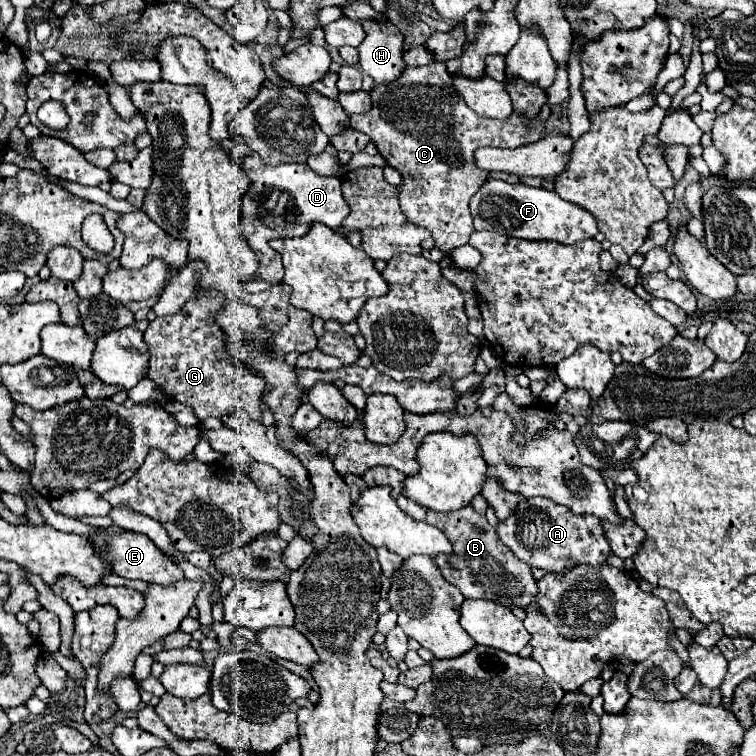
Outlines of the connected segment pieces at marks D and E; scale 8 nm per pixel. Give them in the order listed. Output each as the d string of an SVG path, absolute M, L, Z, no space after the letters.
M248 152L244 156L242 168L244 168L244 172L250 178L248 190L238 200L238 206L242 210L242 232L244 232L250 248L258 256L258 262L260 262L258 280L268 280L272 284L278 284L282 280L282 260L280 260L280 254L270 248L268 240L272 240L272 238L304 236L308 232L308 228L312 226L312 222L322 222L328 228L338 230L350 210L348 210L348 204L346 204L346 200L342 196L342 190L340 190L342 186L340 186L340 178L338 176L320 176L314 170L310 170L306 164L268 166L268 164L262 164L262 160L260 160L260 156L256 152Z
M122 530L118 534L96 532L96 534L90 534L88 540L94 546L94 550L98 552L98 556L110 564L110 572L116 574L116 576L138 578L138 580L156 582L156 584L162 584L162 586L168 586L168 584L184 578L182 568L178 564L172 564L164 556L164 552L146 534L132 532L132 530Z

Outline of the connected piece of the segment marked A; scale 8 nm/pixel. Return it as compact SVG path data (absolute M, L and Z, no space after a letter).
M538 496L518 504L512 516L498 524L496 534L514 552L514 556L528 566L542 568L546 572L562 572L578 564L600 566L606 562L606 556L612 554L602 522L596 516L576 516L568 512L568 508Z

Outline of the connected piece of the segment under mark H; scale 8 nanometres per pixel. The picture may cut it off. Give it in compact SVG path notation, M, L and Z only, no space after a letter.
M360 20L366 38L358 46L360 66L374 78L374 84L396 80L404 72L404 36L390 20Z

